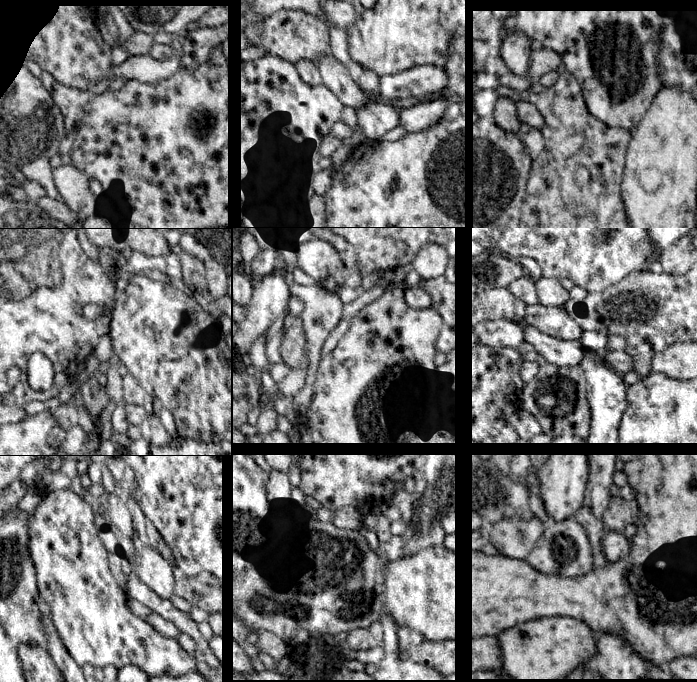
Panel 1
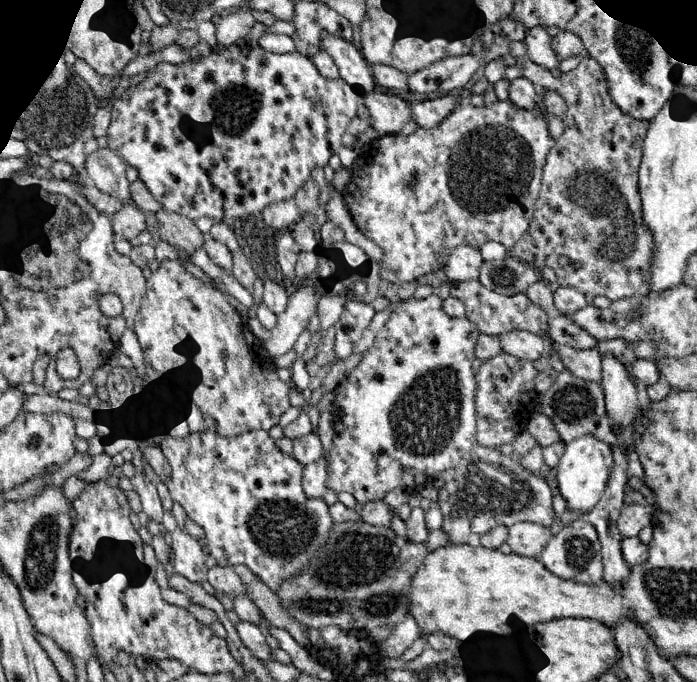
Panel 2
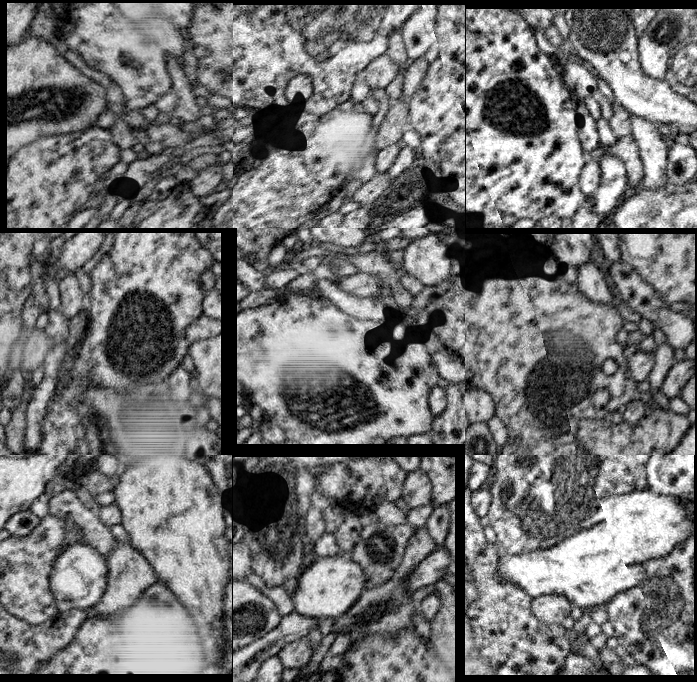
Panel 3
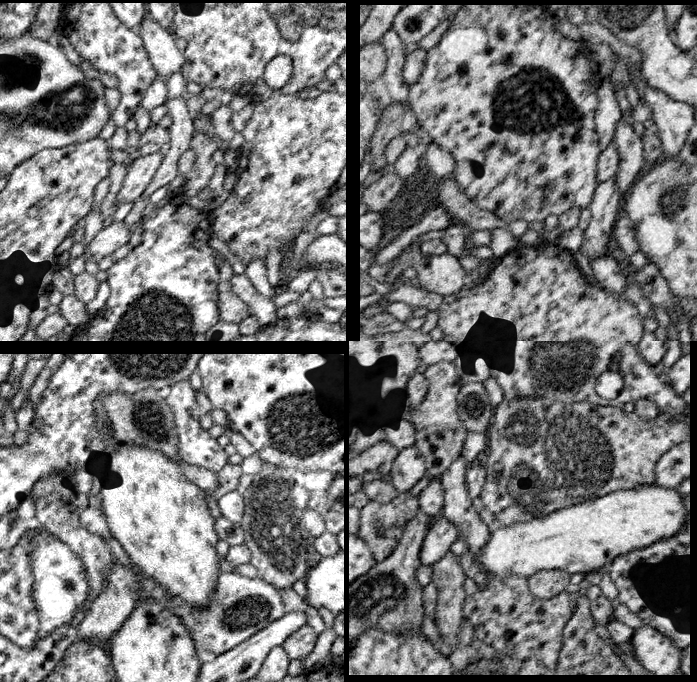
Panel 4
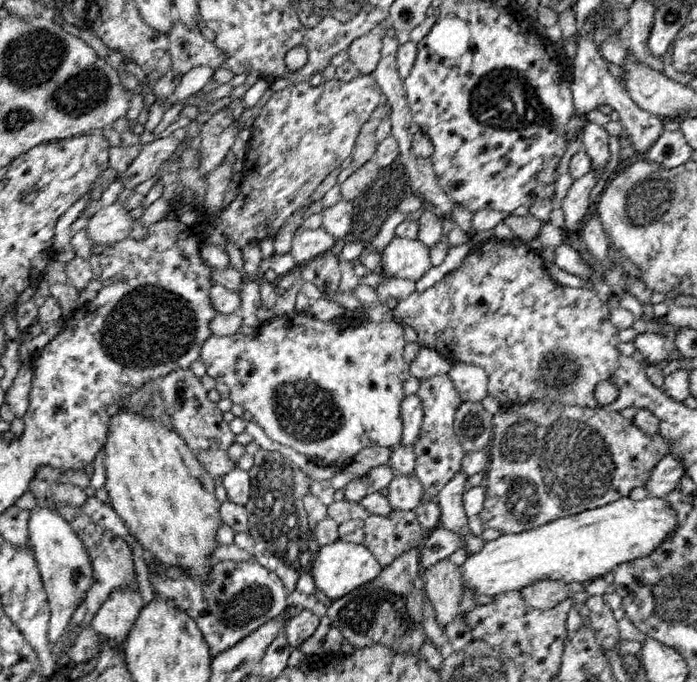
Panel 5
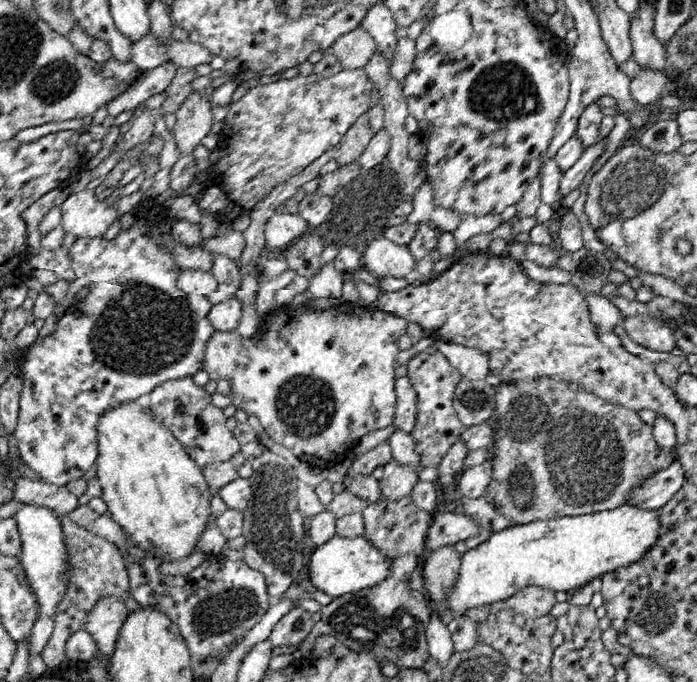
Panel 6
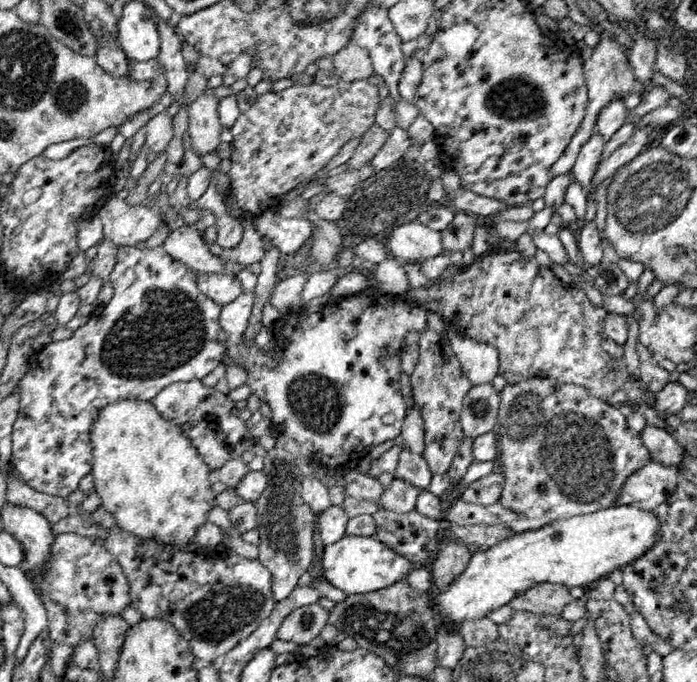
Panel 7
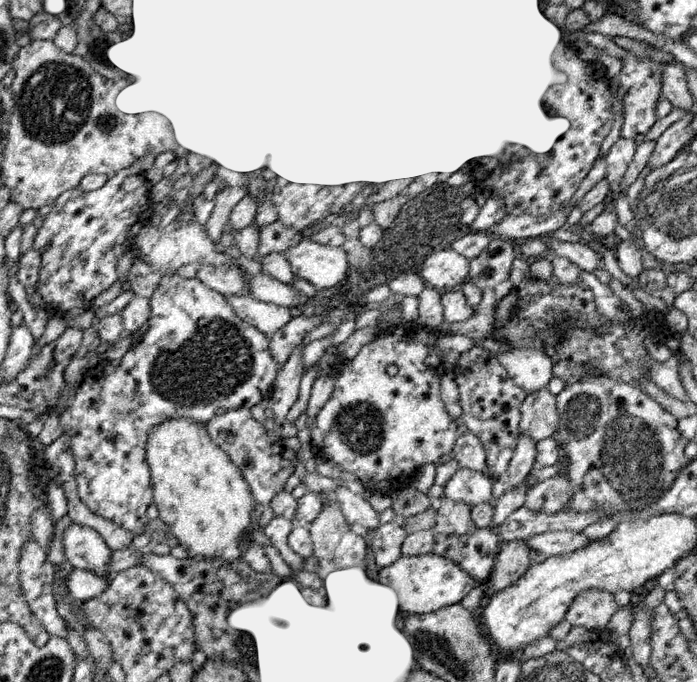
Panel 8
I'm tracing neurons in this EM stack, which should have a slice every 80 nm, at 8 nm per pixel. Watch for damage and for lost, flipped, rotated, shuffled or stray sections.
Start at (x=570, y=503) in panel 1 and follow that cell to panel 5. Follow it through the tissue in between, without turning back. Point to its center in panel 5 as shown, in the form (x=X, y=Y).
(x=340, y=568)

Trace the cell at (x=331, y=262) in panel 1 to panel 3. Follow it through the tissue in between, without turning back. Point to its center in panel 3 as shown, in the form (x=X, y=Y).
(x=428, y=261)

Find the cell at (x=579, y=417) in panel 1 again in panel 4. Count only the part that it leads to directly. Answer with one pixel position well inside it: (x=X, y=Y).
(x=381, y=525)

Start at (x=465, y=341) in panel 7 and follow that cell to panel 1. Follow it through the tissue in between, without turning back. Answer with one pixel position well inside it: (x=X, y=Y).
(x=432, y=261)

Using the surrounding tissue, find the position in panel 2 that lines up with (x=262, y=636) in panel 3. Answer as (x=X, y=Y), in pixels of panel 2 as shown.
(x=597, y=547)

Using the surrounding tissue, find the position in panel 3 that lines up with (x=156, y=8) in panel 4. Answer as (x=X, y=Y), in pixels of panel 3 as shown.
(x=169, y=12)

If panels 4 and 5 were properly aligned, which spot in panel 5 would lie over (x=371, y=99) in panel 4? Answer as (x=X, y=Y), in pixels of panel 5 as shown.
(x=365, y=87)

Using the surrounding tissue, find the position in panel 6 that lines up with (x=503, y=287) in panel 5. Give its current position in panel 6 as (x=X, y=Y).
(x=487, y=288)

